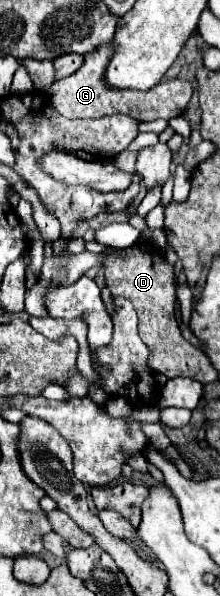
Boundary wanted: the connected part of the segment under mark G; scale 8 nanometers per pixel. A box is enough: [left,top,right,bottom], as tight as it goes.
[47,43,193,121]

